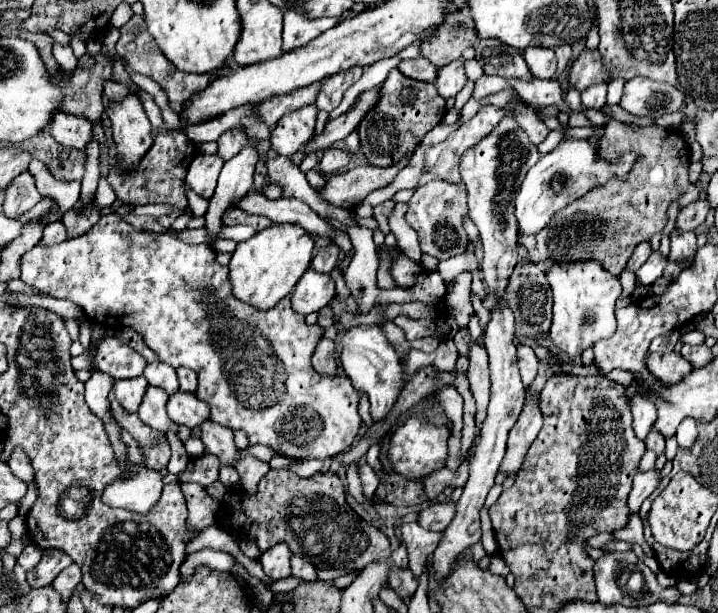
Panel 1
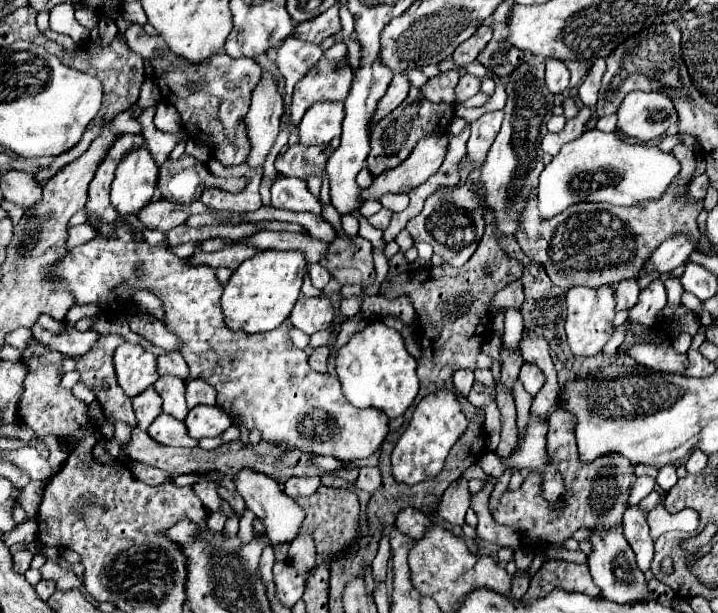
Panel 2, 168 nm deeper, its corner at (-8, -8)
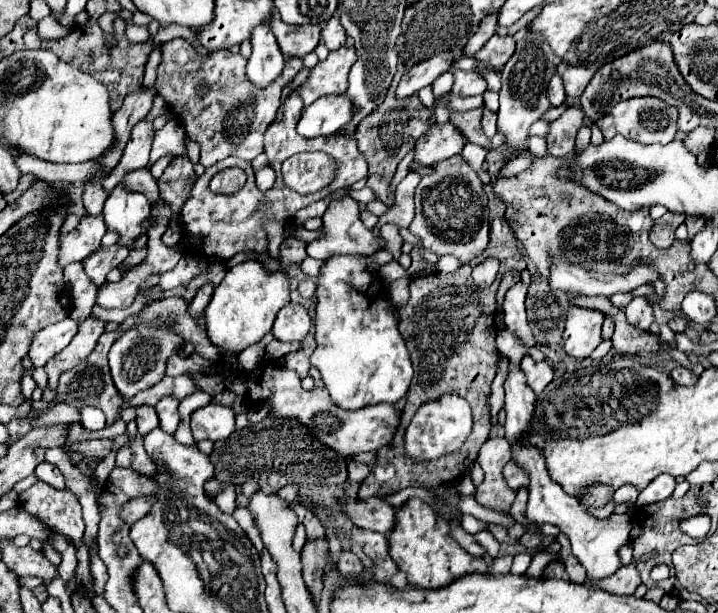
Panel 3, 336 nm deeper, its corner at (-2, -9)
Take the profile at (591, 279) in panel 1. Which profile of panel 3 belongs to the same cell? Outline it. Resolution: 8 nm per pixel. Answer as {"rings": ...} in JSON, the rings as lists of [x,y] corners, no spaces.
{"rings":[[[569,306],[563,332],[563,348],[573,358],[587,358],[601,344],[603,316],[595,310]]]}

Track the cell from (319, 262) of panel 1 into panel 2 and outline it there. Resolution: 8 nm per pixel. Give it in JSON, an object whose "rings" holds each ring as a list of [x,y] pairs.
{"rings":[[[309,265],[309,277],[317,289],[323,289],[329,283],[331,273],[323,265]]]}

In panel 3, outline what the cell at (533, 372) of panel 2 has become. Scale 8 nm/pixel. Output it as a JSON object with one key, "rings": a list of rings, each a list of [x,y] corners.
{"rings":[[[525,356],[525,358],[521,360],[521,368],[523,368],[525,376],[527,376],[527,384],[531,386],[531,390],[533,390],[537,396],[539,396],[539,394],[543,392],[543,388],[553,380],[553,368],[551,368],[549,362],[545,362],[545,360],[537,362],[537,360],[533,360],[531,356]]]}

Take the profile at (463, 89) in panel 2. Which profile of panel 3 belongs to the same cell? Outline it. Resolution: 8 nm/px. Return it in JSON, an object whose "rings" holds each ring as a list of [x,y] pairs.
{"rings":[[[453,70],[455,76],[455,84],[453,84],[453,92],[461,94],[461,96],[477,96],[483,94],[487,90],[487,84],[481,76],[477,76],[475,72],[463,72],[463,70]]]}

